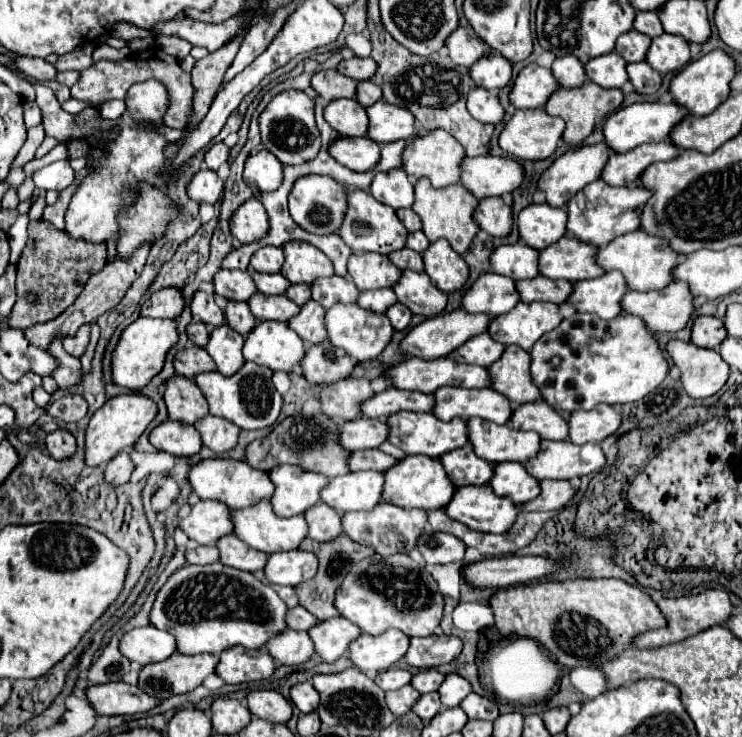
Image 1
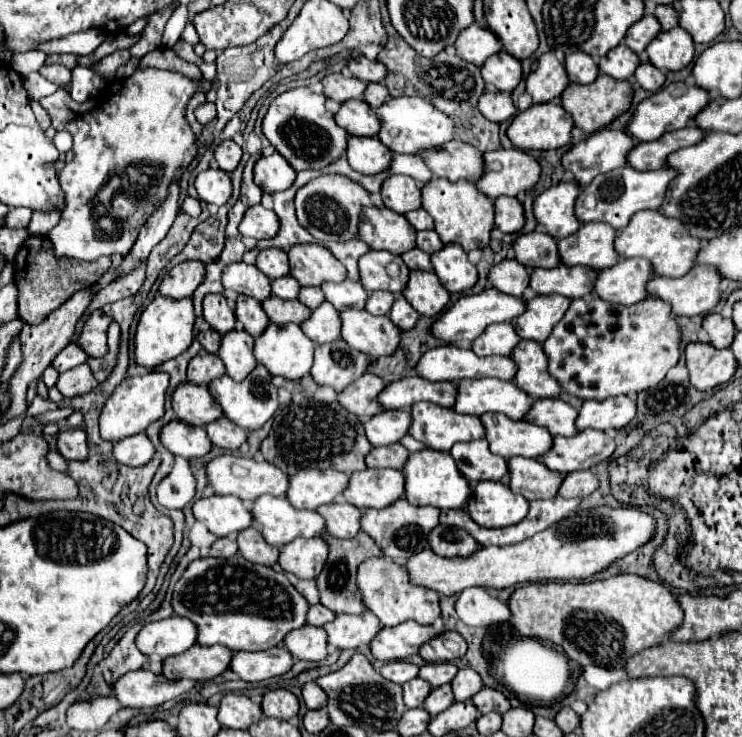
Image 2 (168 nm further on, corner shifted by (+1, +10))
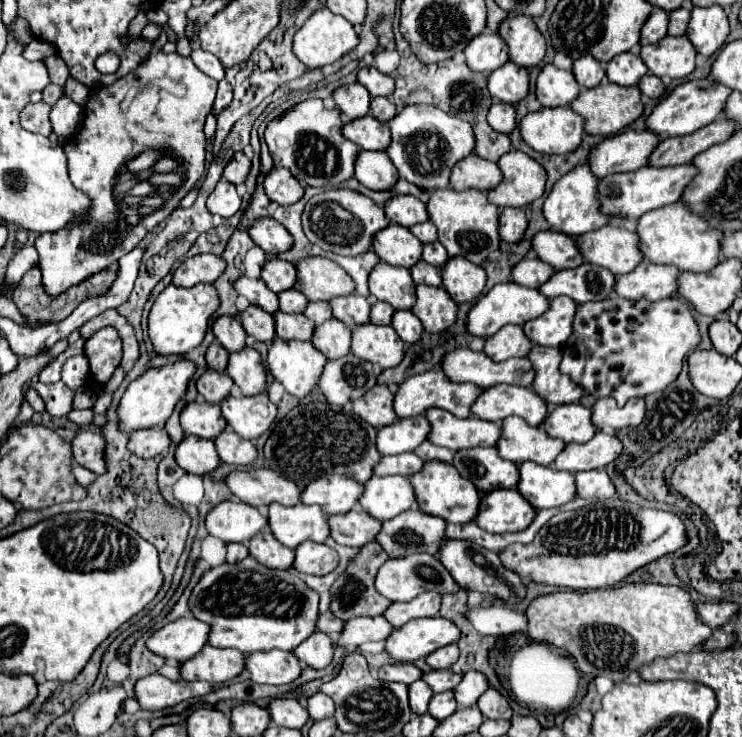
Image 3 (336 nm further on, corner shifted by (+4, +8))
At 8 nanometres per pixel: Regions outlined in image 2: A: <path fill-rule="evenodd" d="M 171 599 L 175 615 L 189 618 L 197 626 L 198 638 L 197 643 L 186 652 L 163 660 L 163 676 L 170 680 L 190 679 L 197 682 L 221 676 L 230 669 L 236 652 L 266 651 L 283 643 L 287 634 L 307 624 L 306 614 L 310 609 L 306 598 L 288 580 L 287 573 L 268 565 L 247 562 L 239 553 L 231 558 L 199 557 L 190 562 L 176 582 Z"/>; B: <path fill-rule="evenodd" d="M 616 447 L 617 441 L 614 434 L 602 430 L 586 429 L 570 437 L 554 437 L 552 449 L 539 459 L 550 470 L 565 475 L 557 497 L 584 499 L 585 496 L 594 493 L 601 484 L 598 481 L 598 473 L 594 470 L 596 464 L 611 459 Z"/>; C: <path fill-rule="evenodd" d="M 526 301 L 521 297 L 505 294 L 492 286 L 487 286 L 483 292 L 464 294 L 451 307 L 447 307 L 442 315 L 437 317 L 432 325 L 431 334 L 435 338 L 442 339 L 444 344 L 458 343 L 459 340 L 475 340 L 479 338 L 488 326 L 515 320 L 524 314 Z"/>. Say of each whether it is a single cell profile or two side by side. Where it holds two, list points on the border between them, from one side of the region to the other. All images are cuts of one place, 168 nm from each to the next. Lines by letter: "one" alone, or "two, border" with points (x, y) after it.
A: two, border (196, 643), (206, 645), (219, 643), (235, 652)
B: two, border (593, 469), (574, 470), (564, 474)
C: one

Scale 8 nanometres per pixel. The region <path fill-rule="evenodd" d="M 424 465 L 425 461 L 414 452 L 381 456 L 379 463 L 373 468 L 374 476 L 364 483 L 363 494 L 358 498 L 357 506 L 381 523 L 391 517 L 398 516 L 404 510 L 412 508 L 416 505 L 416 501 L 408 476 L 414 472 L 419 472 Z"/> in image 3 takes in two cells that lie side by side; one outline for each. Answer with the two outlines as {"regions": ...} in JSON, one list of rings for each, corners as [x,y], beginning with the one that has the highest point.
{"regions":[[[[403,452],[402,454],[393,454],[381,456],[379,463],[373,468],[374,476],[411,476],[414,472],[419,472],[423,468],[425,461],[414,452]]],[[[372,476],[364,483],[357,506],[376,520],[389,520],[416,505],[415,493],[406,476]]]]}

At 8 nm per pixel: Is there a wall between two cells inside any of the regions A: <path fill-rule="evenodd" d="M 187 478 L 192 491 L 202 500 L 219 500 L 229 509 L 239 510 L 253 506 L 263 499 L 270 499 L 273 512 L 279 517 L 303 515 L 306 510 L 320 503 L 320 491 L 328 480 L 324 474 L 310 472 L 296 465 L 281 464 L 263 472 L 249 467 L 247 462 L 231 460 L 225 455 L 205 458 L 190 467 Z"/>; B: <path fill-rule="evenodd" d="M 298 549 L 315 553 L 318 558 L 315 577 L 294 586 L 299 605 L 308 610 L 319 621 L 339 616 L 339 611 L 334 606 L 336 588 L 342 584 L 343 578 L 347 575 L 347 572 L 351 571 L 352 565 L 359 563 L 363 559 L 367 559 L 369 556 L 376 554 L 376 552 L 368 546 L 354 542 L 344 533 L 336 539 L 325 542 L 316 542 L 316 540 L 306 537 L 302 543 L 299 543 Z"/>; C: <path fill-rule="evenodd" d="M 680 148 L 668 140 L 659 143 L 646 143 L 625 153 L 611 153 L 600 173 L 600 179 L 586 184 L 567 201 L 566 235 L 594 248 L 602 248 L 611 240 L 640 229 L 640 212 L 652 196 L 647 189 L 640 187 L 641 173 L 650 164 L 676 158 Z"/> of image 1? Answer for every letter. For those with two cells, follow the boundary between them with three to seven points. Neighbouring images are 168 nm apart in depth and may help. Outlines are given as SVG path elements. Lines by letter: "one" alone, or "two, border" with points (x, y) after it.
A: two, border (268, 472), (268, 477), (273, 485), (270, 499)
B: one
C: two, border (599, 179), (602, 179), (611, 186), (639, 187)

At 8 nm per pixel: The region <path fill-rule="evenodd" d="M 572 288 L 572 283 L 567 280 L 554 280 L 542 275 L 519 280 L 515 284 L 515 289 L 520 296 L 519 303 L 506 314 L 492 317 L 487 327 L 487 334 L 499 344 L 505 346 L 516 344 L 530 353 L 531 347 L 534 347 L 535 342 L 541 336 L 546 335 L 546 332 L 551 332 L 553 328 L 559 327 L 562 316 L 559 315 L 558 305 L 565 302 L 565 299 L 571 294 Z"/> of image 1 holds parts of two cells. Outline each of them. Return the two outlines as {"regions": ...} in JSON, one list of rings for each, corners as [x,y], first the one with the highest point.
{"regions":[[[[537,275],[531,279],[519,280],[515,284],[520,301],[525,303],[551,302],[560,305],[569,297],[572,288],[572,283],[567,280],[554,280],[542,275]]],[[[519,301],[506,314],[492,317],[486,332],[499,344],[516,344],[530,353],[541,336],[559,327],[562,321],[559,314],[555,303]]]]}

